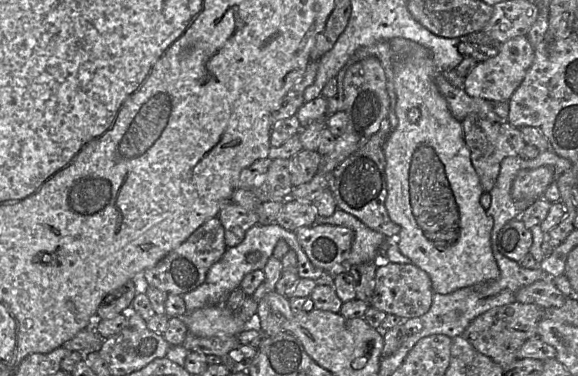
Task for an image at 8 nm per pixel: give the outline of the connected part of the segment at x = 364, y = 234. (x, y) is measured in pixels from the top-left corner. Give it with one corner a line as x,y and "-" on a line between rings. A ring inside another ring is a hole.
336,209
329,217
317,217
315,224
343,226
353,231
354,238
347,258
326,271
333,278
349,272
353,265
374,262
378,257
385,257
388,238
343,210

